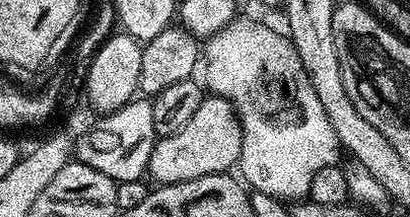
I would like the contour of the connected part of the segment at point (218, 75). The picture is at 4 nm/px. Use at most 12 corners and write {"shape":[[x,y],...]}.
{"shape":[[237,17],[204,82],[241,124],[240,178],[306,198],[339,144],[293,40]]}

